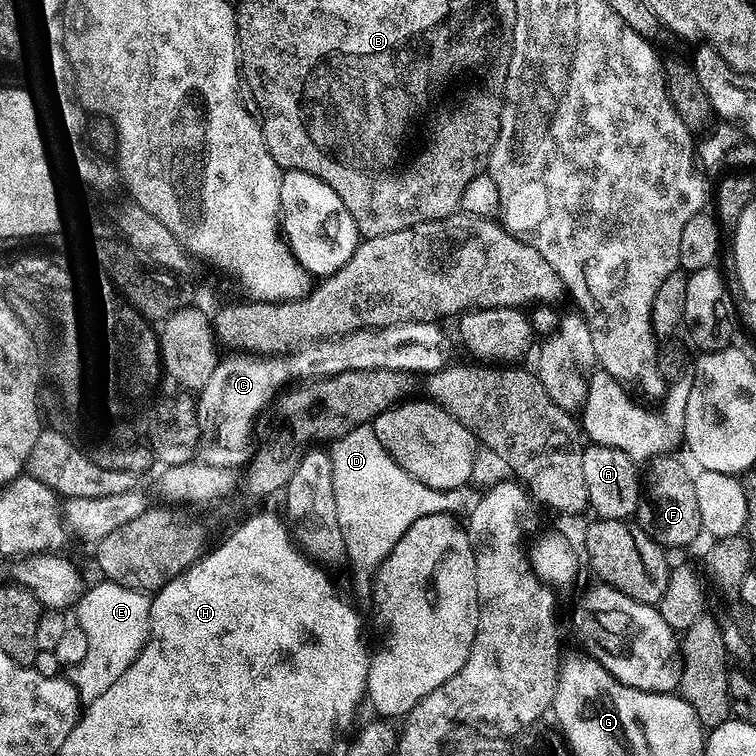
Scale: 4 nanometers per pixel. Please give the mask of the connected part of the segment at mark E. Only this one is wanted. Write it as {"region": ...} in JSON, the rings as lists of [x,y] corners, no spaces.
{"region":[[[101,579],[99,583],[92,589],[89,587],[74,608],[75,619],[86,634],[87,649],[80,664],[71,669],[70,679],[84,702],[90,702],[98,698],[98,694],[106,694],[106,690],[110,690],[112,683],[132,665],[134,658],[138,658],[150,632],[152,601],[145,593],[139,588],[116,584],[113,580]]]}

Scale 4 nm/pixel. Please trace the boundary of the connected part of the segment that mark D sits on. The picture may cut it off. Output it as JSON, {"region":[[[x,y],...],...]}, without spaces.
{"region":[[[371,424],[358,426],[335,440],[330,455],[338,526],[344,535],[346,563],[352,567],[352,578],[364,598],[371,597],[376,569],[390,550],[394,550],[398,538],[402,538],[402,534],[406,534],[418,518],[439,512],[467,514],[480,501],[481,493],[468,488],[472,486],[453,486],[445,490],[418,482],[407,470],[398,466],[398,462],[394,462],[384,444],[378,442],[378,434],[374,434]]]}

